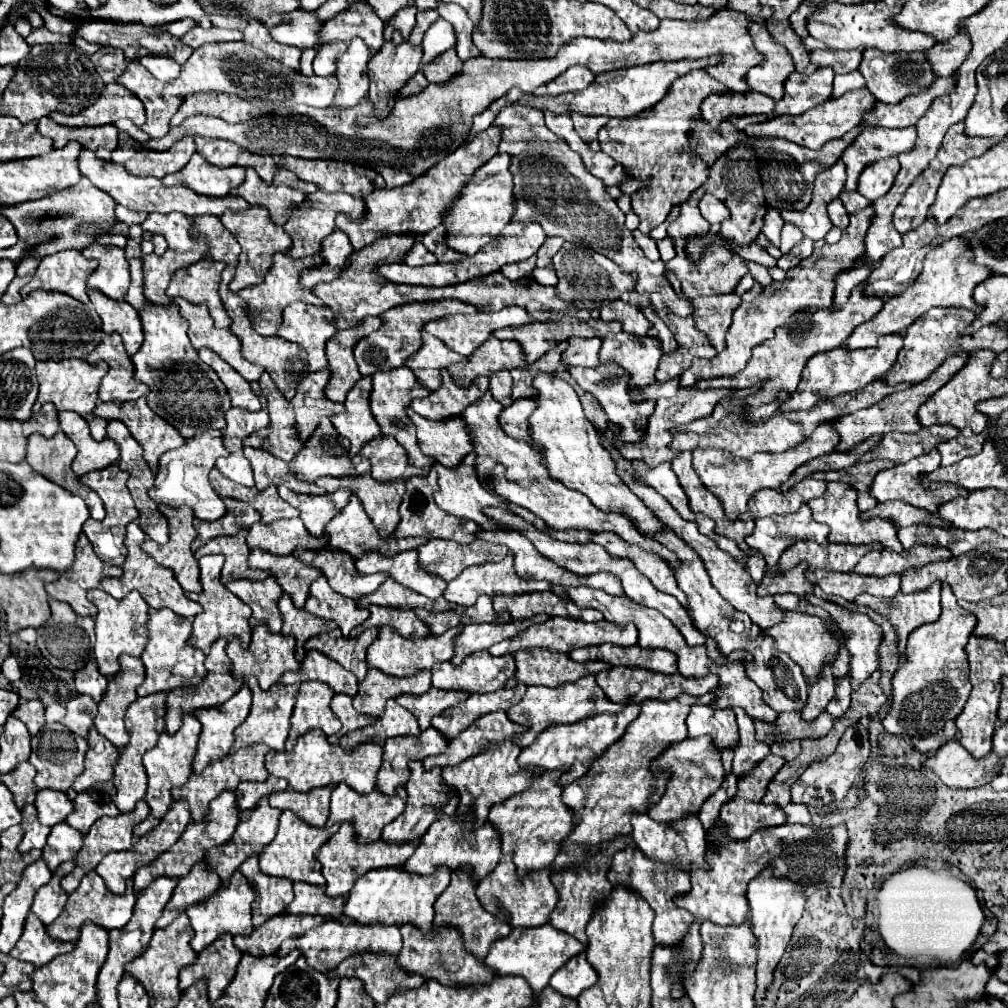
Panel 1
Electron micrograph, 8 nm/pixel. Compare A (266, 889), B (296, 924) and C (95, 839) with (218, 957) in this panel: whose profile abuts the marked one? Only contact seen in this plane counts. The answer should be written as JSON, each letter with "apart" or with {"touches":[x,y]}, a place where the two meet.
{"A":"apart","B":{"touches":[236,946]},"C":"apart"}

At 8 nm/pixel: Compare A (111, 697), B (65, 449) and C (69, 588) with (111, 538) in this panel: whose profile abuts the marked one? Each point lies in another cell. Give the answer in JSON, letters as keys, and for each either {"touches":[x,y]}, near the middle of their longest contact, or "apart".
{"A":"apart","B":{"touches":[99,498]},"C":{"touches":[97,554]}}

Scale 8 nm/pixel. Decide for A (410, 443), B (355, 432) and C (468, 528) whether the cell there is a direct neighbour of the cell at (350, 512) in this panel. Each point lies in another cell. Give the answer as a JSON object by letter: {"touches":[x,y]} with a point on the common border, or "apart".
{"A":"apart","B":"apart","C":{"touches":[416,537]}}

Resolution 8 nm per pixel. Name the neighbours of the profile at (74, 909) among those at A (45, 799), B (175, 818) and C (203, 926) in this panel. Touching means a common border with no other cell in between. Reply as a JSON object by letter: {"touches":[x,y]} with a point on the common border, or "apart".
{"A":"apart","B":{"touches":[108,888]},"C":"apart"}

